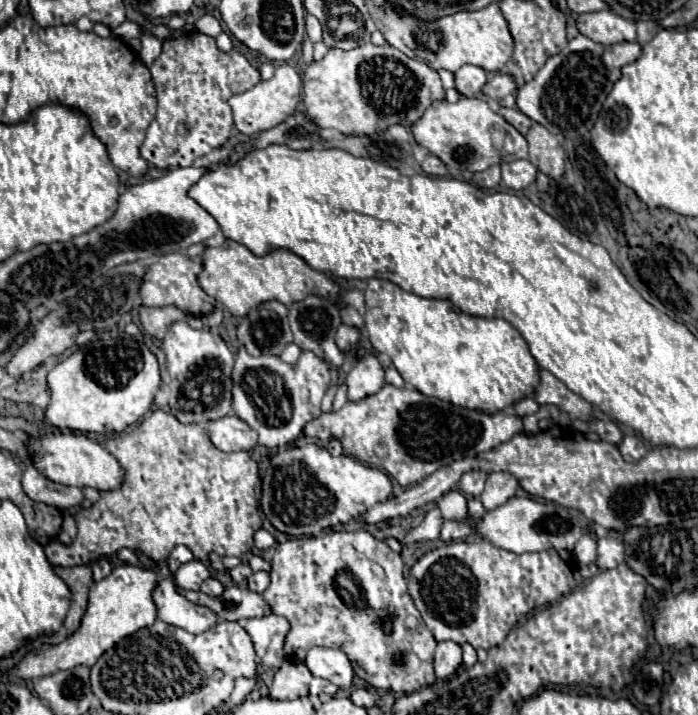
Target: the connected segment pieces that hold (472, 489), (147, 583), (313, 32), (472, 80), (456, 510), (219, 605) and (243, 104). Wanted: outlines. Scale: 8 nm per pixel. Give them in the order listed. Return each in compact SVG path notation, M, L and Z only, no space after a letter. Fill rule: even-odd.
M468 472L462 476L460 480L460 490L464 494L472 494L472 496L480 496L484 490L488 474L486 472Z
M122 564L110 572L100 582L94 582L90 588L88 610L82 618L80 628L66 638L58 646L44 646L40 652L30 652L14 670L12 674L20 678L40 678L54 674L58 670L68 670L74 666L94 666L94 662L118 644L122 638L138 632L144 626L152 626L158 618L158 608L154 606L154 586L158 586L158 574L150 568L140 568L132 564Z
M306 16L306 32L308 32L312 42L320 42L322 40L322 26L314 16Z
M466 64L460 70L454 72L454 80L456 80L456 90L468 98L480 94L482 86L486 84L486 72L478 66Z
M450 490L438 502L444 520L462 520L466 516L466 498L458 490Z
M232 586L225 589L218 600L206 596L204 592L188 592L182 588L176 588L176 590L190 602L212 608L221 621L236 621L243 625L243 622L250 618L262 618L266 614L272 614L272 610L270 610L270 606L266 606L264 598L249 589Z
M280 64L276 68L276 74L266 80L266 82L258 82L252 90L236 94L230 98L230 106L234 112L234 124L242 134L258 134L262 130L270 130L278 124L282 124L286 118L290 118L290 114L296 112L298 104L302 100L302 78L298 74L298 70L290 64Z

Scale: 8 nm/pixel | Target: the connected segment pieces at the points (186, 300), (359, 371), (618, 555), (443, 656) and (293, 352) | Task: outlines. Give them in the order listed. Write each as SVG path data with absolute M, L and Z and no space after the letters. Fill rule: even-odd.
M164 254L158 262L150 264L144 284L140 288L140 296L144 306L178 306L192 316L210 314L210 296L198 286L198 274L202 272L202 262L194 262L188 254Z
M364 356L346 376L348 402L360 402L362 398L376 394L384 386L384 370L376 356Z
M598 538L598 566L614 568L624 562L624 544L618 538Z
M438 642L436 654L434 654L434 672L436 678L450 678L456 668L462 664L462 650L456 642Z
M288 344L288 346L284 348L284 352L280 354L280 358L282 358L286 364L290 364L290 366L296 366L296 362L298 362L300 354L302 354L302 350L300 350L296 344Z

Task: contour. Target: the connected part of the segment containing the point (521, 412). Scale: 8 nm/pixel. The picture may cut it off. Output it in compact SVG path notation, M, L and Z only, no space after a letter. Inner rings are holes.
M526 398L526 400L516 402L514 410L518 416L530 416L530 414L536 414L540 410L540 404L534 402L534 398Z

